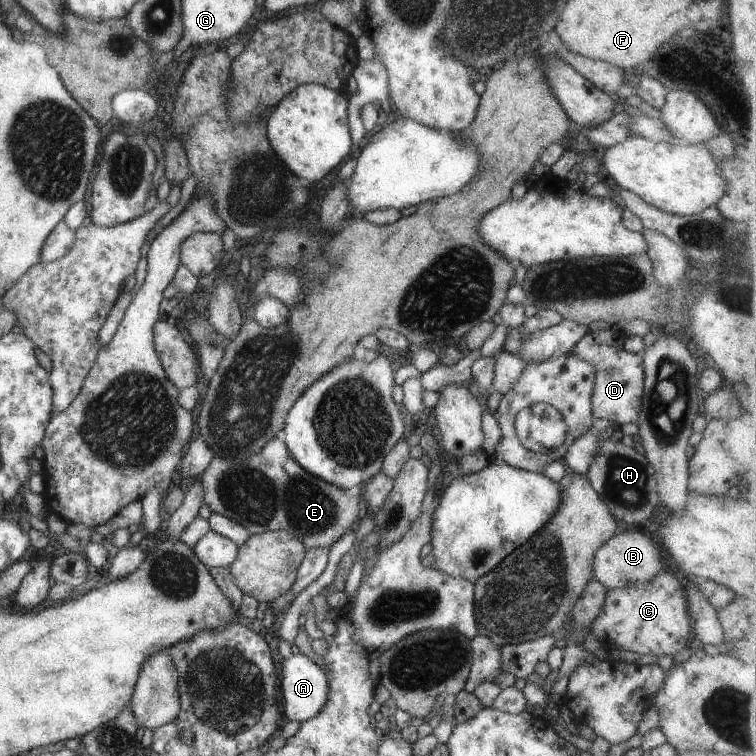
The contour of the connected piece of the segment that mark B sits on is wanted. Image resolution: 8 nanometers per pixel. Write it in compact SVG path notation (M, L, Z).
M617 531L607 542L597 548L591 560L593 578L605 588L621 588L637 582L649 582L657 572L661 572L661 547L656 548L651 536L642 532Z

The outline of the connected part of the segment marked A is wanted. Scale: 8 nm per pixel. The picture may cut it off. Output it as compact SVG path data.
M300 654L284 658L279 666L279 674L281 678L278 683L281 688L281 700L283 700L280 705L281 715L284 715L288 721L295 720L299 723L313 718L329 698L329 682L327 682L326 672L309 658Z

